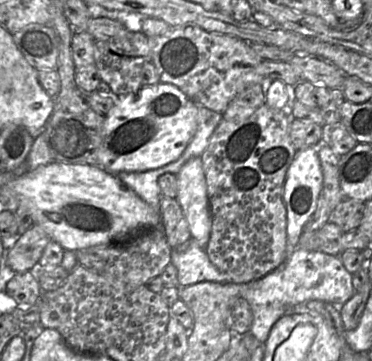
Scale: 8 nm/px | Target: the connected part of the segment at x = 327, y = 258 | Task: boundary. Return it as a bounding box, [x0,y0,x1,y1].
[239,247,354,345]

